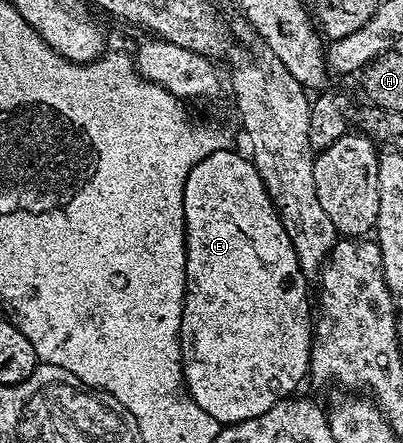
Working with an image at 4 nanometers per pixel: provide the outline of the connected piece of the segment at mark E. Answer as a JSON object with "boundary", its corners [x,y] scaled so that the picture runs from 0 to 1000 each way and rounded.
{"boundary":[[[566,332],[533,339],[514,350],[464,395],[464,413],[454,431],[454,472],[459,476],[459,675],[449,691],[449,831],[459,844],[459,876],[469,894],[514,937],[546,950],[551,962],[581,959],[613,946],[633,946],[682,910],[705,905],[710,896],[734,889],[747,858],[769,840],[767,804],[777,790],[779,727],[767,725],[767,652],[762,628],[742,603],[742,585],[732,576],[732,558],[722,558],[722,540],[712,540],[712,521],[697,501],[697,488],[677,463],[672,440],[630,377],[625,361],[598,345],[576,345]]]}

